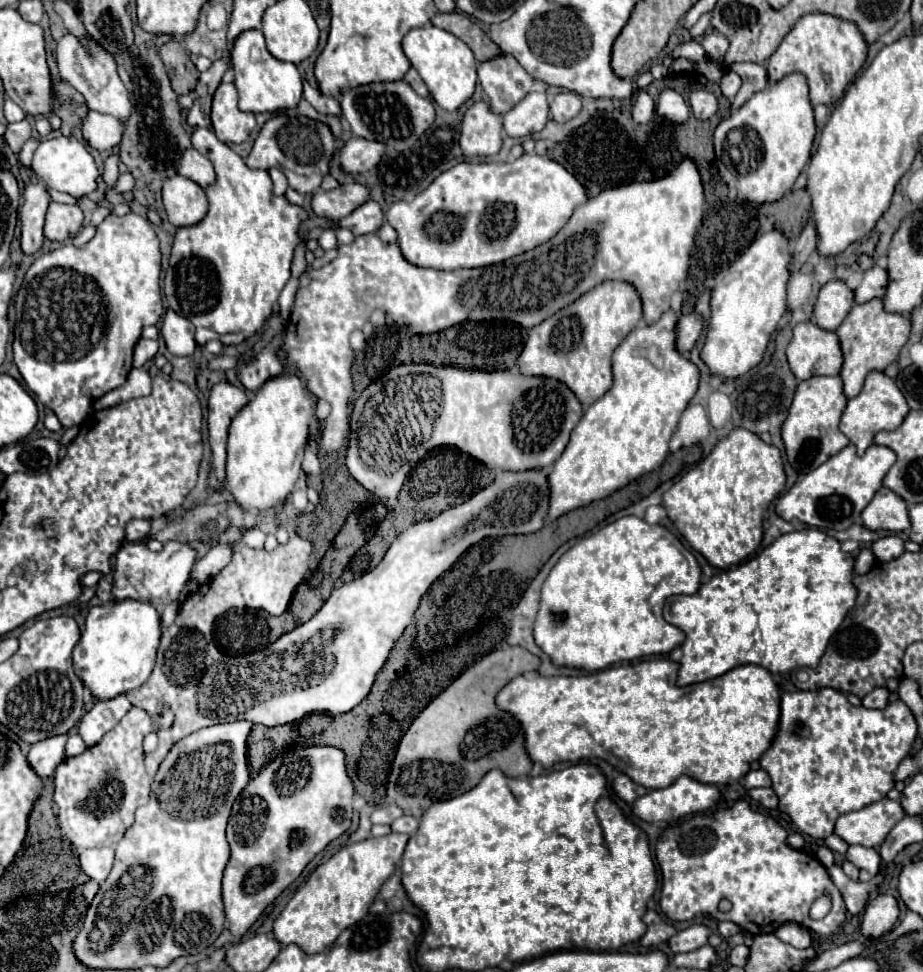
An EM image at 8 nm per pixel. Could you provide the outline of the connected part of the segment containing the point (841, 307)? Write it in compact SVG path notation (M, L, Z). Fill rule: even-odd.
M829 281L821 287L813 317L819 327L835 331L853 307L853 291L845 281Z

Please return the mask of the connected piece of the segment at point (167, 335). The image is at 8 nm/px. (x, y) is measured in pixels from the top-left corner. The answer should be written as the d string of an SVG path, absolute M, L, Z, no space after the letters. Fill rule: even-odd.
M167 309L165 317L163 317L161 335L167 343L167 349L173 355L177 355L177 357L193 355L193 351L197 349L193 333L195 333L195 327L191 327L191 321L187 321L181 315L175 315L175 311Z

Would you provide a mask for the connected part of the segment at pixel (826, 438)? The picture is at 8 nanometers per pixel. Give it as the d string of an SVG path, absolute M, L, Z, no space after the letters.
M839 375L835 377L811 377L801 381L795 399L791 403L789 415L783 423L783 441L787 459L799 475L805 475L825 463L829 457L839 453L849 445L849 439L839 431L839 419L847 405L847 397L843 393L843 381Z

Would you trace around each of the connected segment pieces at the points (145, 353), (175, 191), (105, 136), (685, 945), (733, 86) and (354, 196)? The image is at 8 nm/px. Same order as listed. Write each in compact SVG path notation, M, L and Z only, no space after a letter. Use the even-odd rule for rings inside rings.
M139 339L139 343L135 345L135 355L133 355L133 367L143 367L145 361L153 359L157 353L157 341L153 339Z
M175 175L163 185L163 207L171 225L191 227L207 215L207 197L195 181Z
M89 111L83 119L83 139L97 151L115 147L123 135L123 129L125 127L119 125L117 119L111 119L111 115L99 115L97 111Z
M691 925L683 931L679 931L675 937L669 939L669 947L673 953L687 953L703 947L711 935L711 929L707 925Z
M725 71L723 79L721 79L721 91L723 91L723 95L729 101L733 101L733 97L739 91L739 87L741 87L741 77L737 73L733 73L733 71Z
M351 183L351 185L341 185L333 191L319 189L311 199L311 207L317 217L343 219L355 207L359 207L359 203L365 203L367 199L369 191L359 183Z

